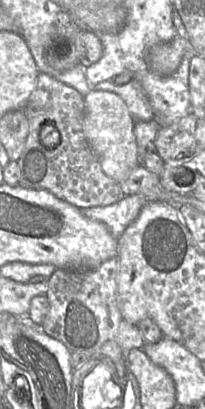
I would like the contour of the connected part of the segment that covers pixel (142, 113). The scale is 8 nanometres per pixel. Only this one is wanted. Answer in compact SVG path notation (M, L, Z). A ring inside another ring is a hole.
M133 78L126 84L116 85L111 81L102 81L94 86L96 90L113 92L126 104L135 121L154 119L152 107L137 79Z

